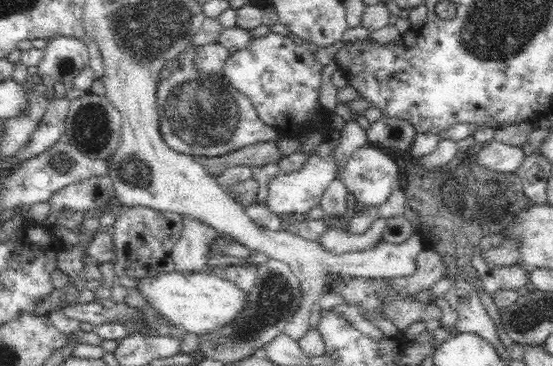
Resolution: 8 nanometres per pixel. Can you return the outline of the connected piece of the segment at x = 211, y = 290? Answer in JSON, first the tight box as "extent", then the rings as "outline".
{"extent":[134,271,247,335],"outline":[[[210,271],[201,273],[160,273],[134,283],[148,299],[148,303],[166,321],[189,333],[208,335],[232,325],[244,313],[247,292],[228,278]]]}

